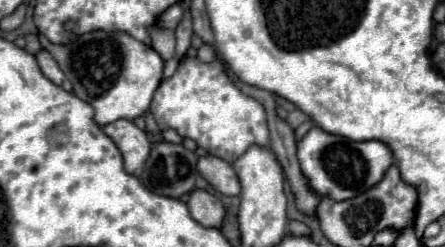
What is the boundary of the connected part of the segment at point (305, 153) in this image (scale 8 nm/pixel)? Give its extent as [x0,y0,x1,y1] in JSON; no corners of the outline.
[298,127,394,201]

